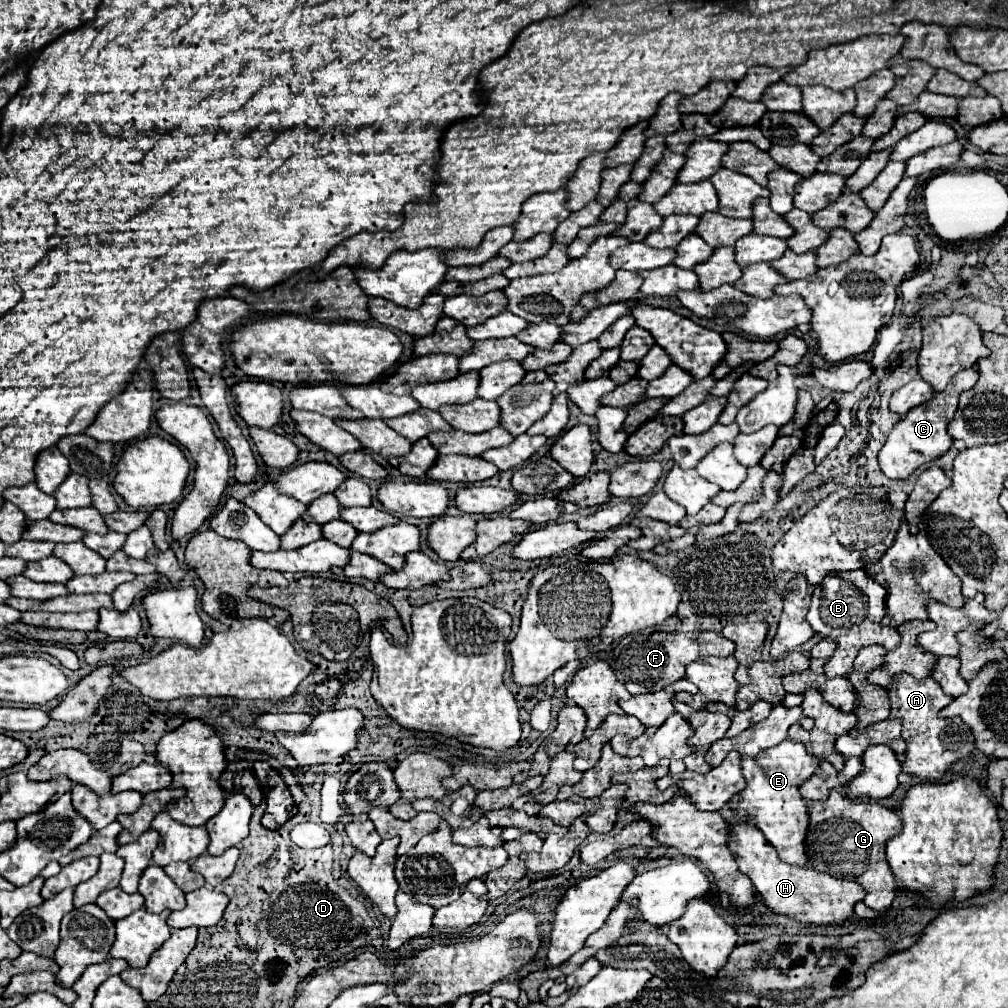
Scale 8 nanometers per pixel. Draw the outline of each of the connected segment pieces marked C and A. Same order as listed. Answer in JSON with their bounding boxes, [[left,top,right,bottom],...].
[[878,368,978,480],[888,674,974,782]]

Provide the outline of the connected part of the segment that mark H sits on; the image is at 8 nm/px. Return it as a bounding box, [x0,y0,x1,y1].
[728,812,866,926]

